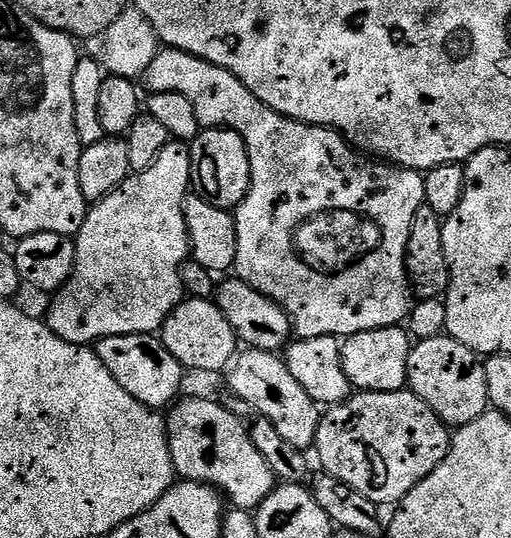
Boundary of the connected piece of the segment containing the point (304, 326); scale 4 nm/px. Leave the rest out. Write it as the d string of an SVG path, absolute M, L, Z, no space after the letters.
M164 47L155 55L153 62L149 62L145 73L146 80L148 93L172 92L189 98L189 102L193 102L193 110L197 110L197 122L200 129L232 128L245 142L251 163L251 188L247 192L247 197L233 212L237 226L237 258L233 272L238 279L253 286L253 290L265 294L286 310L287 315L291 317L294 335L298 339L321 338L322 336L346 338L353 334L361 334L365 330L393 328L402 325L410 317L413 293L411 281L407 279L407 243L413 226L413 218L420 206L425 203L425 186L420 173L411 168L398 167L390 162L380 162L356 150L336 129L324 128L322 124L302 124L299 120L290 120L289 117L282 116L277 110L265 106L265 102L261 102L261 98L257 98L257 94L253 94L249 86L245 86L237 77L229 74L229 70L221 66L213 66L188 52Z

